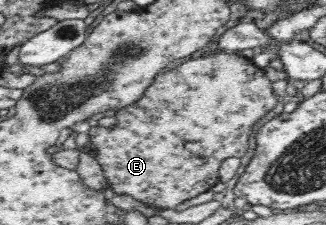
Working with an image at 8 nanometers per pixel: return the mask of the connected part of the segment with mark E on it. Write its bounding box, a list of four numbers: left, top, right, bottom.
[90,54,278,209]

